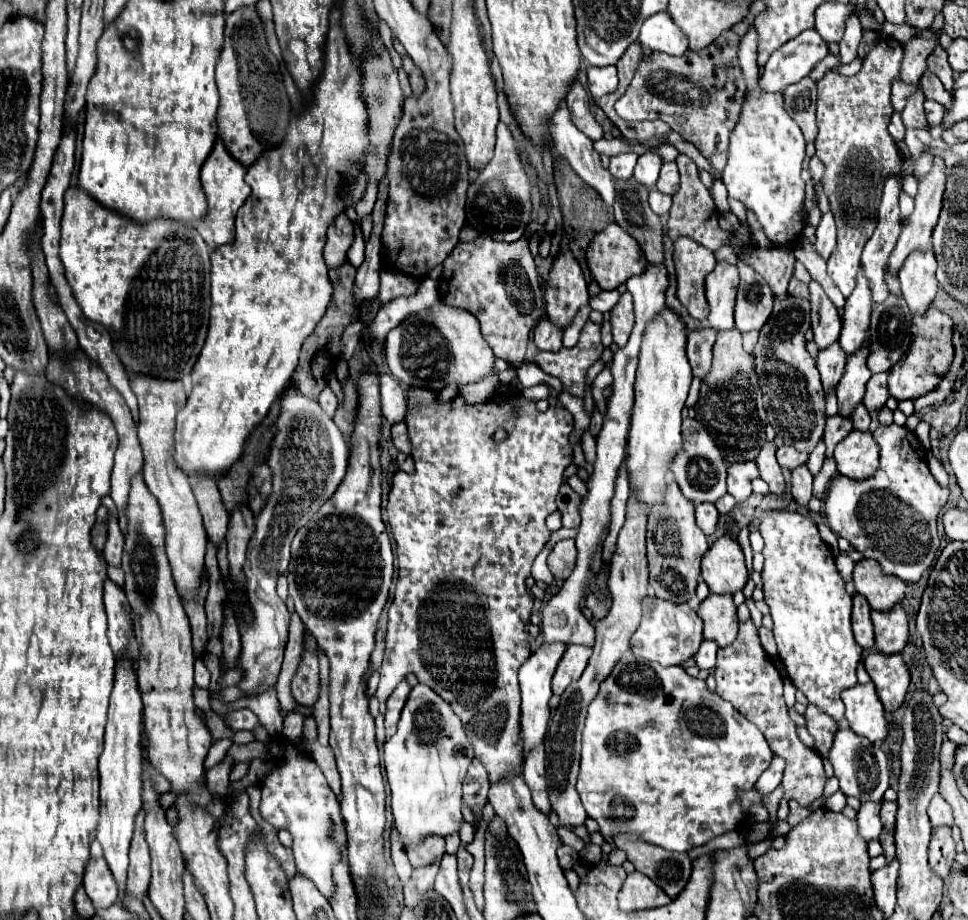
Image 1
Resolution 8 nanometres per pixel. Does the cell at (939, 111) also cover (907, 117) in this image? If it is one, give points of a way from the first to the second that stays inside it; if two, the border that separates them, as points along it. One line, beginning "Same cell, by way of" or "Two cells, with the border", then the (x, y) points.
Two cells, with the border (925, 99), (923, 107), (925, 110), (925, 115), (929, 127)

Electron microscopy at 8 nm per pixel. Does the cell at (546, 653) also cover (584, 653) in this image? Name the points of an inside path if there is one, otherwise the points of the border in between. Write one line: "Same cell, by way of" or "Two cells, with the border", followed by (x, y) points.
Two cells, with the border (553, 695), (551, 683), (554, 674), (556, 673), (558, 664), (560, 663), (560, 660), (564, 657), (564, 654), (568, 649), (568, 645)

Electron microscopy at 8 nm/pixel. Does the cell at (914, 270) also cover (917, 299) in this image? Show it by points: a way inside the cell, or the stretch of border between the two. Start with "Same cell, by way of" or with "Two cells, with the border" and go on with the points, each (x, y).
Same cell, by way of (919, 285)

